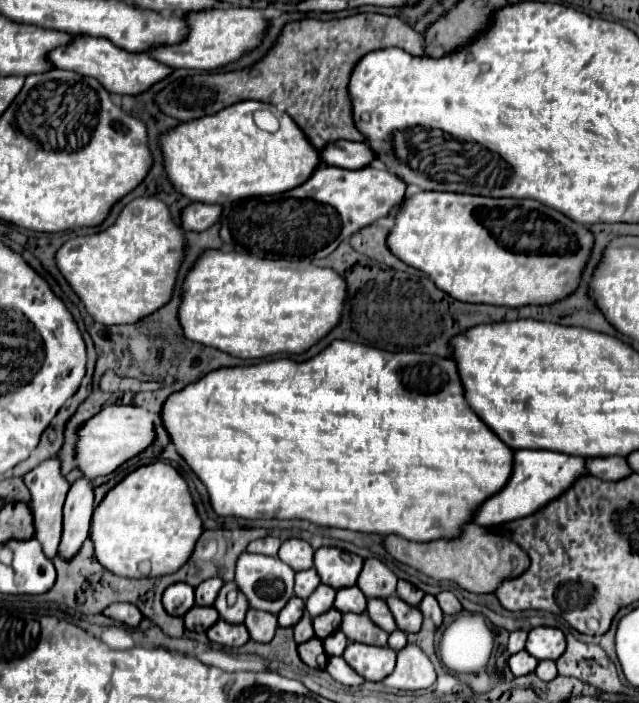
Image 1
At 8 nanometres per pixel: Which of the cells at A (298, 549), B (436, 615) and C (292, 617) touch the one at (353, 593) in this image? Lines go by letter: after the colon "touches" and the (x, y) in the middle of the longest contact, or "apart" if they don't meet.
A: apart
B: apart
C: apart

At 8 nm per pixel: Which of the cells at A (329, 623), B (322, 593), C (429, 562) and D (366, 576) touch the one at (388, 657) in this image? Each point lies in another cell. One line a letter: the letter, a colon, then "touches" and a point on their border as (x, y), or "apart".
A: apart
B: apart
C: apart
D: apart

